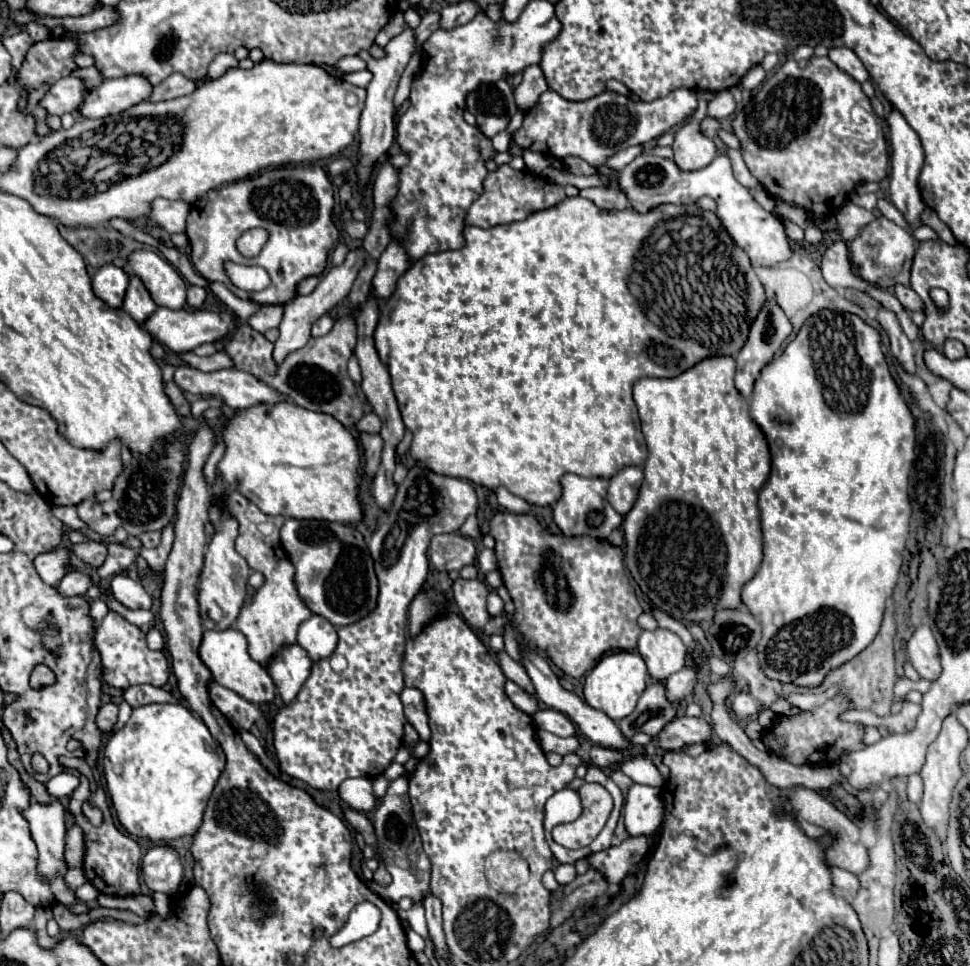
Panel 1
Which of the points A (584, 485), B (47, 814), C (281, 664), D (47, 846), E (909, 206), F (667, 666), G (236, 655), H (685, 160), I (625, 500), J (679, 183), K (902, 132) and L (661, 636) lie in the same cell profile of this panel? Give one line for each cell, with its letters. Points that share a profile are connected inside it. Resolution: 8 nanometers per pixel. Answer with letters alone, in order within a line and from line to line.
A
B D
C
E K
F L
G
H
I
J

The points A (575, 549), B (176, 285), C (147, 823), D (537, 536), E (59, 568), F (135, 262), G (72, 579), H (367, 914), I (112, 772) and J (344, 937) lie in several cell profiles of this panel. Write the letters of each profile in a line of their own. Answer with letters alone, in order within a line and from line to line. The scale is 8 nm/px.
A D
B F
C I
E
G
H J

